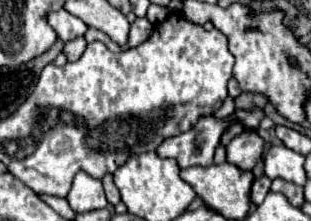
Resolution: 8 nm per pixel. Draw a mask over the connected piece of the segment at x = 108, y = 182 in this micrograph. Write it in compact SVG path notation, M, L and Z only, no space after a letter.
M110 173L102 179L102 183L104 183L104 191L106 191L106 199L108 199L108 203L112 203L112 205L120 203L120 191L118 191L118 187L114 185L114 179L112 179Z

